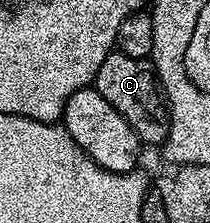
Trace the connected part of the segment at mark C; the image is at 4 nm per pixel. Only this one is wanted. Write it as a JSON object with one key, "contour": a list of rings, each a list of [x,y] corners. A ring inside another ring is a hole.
{"contour":[[[111,51],[100,63],[100,71],[94,77],[93,88],[97,89],[124,119],[136,131],[139,142],[161,146],[166,136],[170,134],[171,111],[167,105],[167,98],[163,92],[161,81],[155,73],[153,64],[141,57],[129,57],[117,51]]]}

